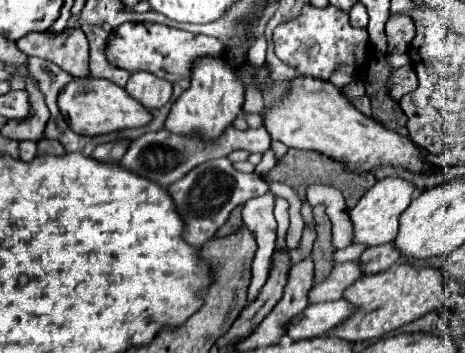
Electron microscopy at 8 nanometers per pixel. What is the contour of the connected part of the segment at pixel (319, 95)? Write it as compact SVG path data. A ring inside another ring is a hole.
M299 76L299 80L291 82L291 88L281 96L281 100L275 100L261 110L261 118L273 140L279 140L289 148L327 154L345 162L351 172L369 172L381 164L395 164L413 172L429 170L427 162L419 156L419 150L409 138L389 132L373 118L363 116L345 98L341 88L327 80Z

